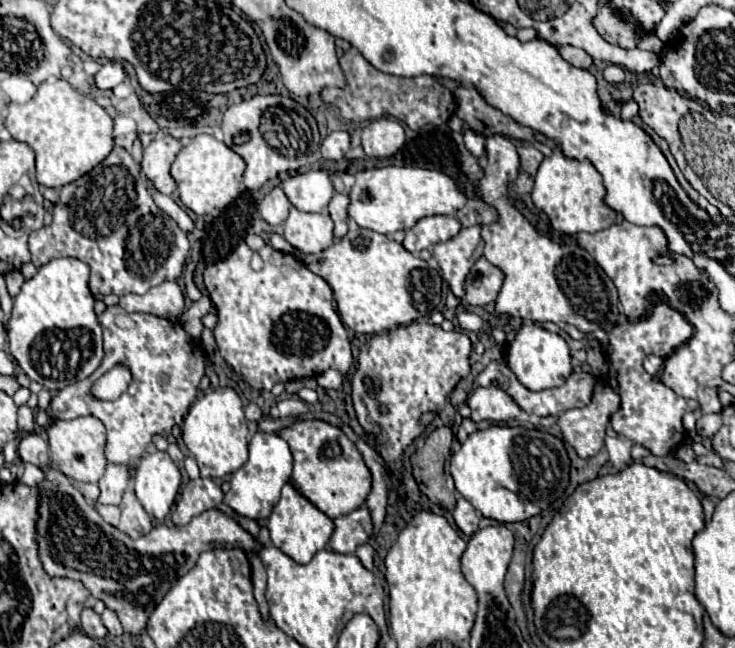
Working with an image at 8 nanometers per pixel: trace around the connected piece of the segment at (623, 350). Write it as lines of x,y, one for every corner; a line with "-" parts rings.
655,298
649,316
641,318
639,322
617,324
609,332
609,346
605,352
609,360
609,372
615,374
617,392
621,396
621,408
611,416
611,426
619,436
625,436
635,444
649,448
655,456
673,454
683,444
681,418
685,412
699,410
699,404
695,400
677,396
655,376
649,376
643,368
643,360
649,354
667,356
675,352
689,340
689,336
693,336
693,326
661,298

